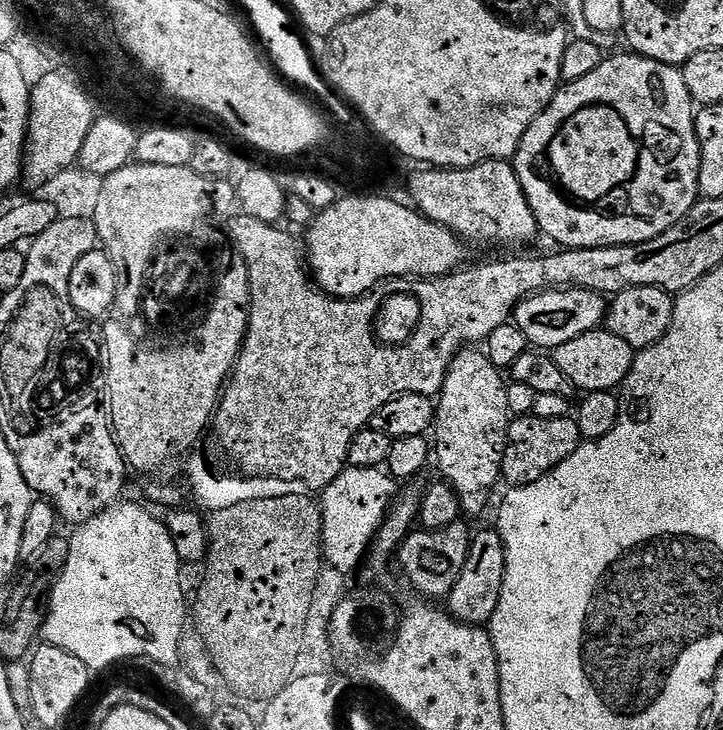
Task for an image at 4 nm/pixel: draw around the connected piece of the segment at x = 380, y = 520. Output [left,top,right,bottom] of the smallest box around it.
[319,467,397,572]

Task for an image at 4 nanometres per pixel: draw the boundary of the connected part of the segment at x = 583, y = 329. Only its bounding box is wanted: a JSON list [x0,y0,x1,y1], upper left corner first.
[514,288,606,350]

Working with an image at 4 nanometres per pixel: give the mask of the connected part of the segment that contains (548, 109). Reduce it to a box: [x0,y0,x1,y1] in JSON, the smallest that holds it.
[514,54,700,248]

